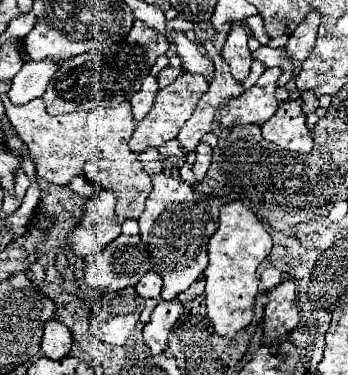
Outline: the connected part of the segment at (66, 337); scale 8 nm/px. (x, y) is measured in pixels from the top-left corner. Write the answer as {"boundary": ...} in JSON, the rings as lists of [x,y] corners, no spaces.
{"boundary":[[[55,319],[45,323],[43,341],[41,341],[41,351],[45,353],[45,357],[51,357],[51,359],[67,357],[71,343],[73,343],[71,331],[63,323],[59,323]]]}

